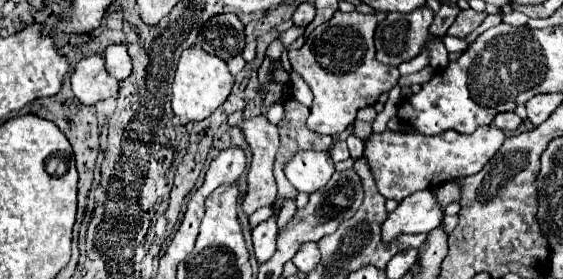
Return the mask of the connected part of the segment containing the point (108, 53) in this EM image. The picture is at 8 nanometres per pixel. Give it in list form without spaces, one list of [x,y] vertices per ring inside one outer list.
[[[114,44],[104,50],[104,60],[106,60],[106,70],[116,78],[116,80],[126,80],[132,72],[132,60],[128,56],[128,48],[124,44]]]

